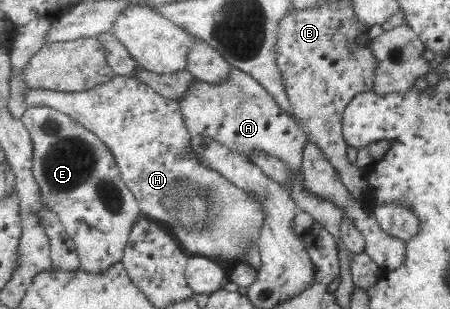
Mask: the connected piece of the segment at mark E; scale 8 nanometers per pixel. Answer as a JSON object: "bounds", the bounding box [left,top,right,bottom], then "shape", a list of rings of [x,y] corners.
{"bounds":[20,104,143,274],"shape":[[[44,104],[27,106],[20,120],[30,134],[34,148],[32,173],[39,185],[39,197],[57,214],[72,238],[80,258],[80,269],[97,274],[121,261],[131,229],[143,214],[135,195],[123,183],[109,147],[73,117]]]}

